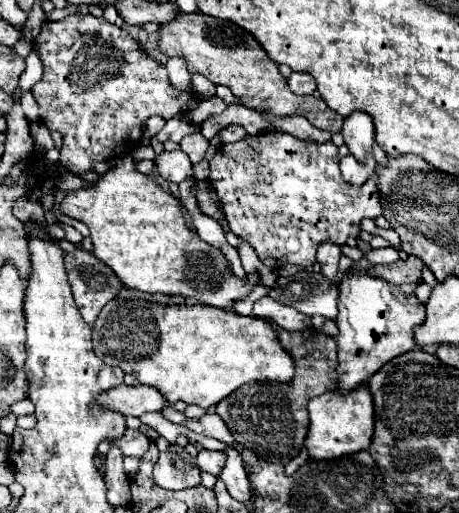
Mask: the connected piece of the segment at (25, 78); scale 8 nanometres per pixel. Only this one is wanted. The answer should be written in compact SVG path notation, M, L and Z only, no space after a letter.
M34 45L32 51L30 51L30 55L26 57L26 69L24 69L24 73L22 73L22 79L20 79L20 87L18 87L18 89L22 89L22 91L30 89L30 87L42 77L42 73L44 73L42 61L40 61L38 49L36 49L36 45Z

